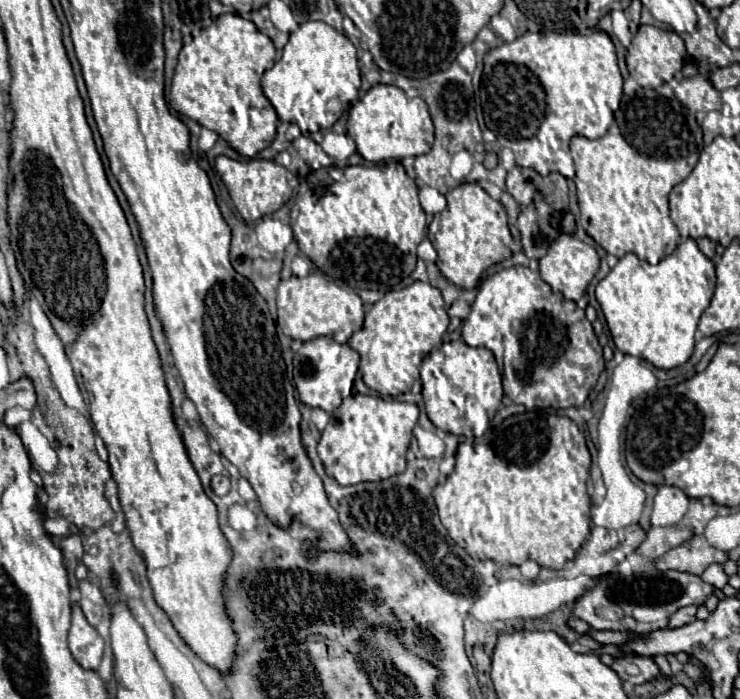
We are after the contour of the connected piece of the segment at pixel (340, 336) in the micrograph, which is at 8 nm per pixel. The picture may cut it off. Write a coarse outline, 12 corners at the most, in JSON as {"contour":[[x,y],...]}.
{"contour":[[321,271],[279,283],[279,329],[347,343],[363,301]]}

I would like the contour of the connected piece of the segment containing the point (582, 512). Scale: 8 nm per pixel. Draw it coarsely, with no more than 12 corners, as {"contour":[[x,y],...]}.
{"contour":[[531,411],[433,489],[475,559],[563,569],[591,531],[585,435]]}

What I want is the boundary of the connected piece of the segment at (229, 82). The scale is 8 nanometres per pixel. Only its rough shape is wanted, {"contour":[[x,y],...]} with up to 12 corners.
{"contour":[[223,13],[183,36],[171,107],[239,155],[271,145],[273,41]]}

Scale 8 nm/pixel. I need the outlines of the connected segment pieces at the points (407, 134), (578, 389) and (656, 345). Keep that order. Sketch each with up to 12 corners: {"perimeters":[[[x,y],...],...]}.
{"perimeters":[[[375,85],[351,105],[347,135],[365,161],[427,153],[421,97]],[[529,267],[481,281],[463,339],[503,391],[581,407],[605,369],[585,311]],[[689,237],[657,265],[627,253],[597,283],[621,353],[691,357],[715,265]]]}

